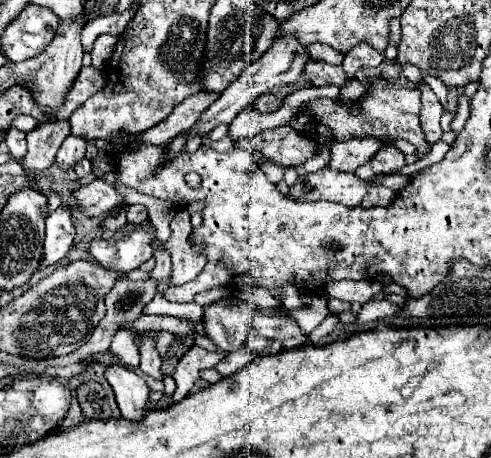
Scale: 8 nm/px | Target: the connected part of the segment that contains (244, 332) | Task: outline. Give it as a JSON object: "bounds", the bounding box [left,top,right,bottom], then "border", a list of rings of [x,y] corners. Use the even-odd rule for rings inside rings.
{"bounds":[204,302,252,354],"border":[[[240,302],[236,306],[218,306],[210,304],[204,308],[204,330],[214,344],[226,352],[232,354],[246,346],[246,340],[250,336],[250,324],[252,324],[252,306],[248,302]]]}

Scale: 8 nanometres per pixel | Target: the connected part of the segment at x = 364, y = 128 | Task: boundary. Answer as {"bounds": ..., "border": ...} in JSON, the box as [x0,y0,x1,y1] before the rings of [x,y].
{"bounds":[304,80,432,156],"border":[[[376,80],[374,86],[370,88],[370,92],[366,92],[360,100],[356,100],[356,104],[360,104],[360,116],[352,116],[348,112],[352,102],[336,104],[336,100],[332,100],[332,98],[312,100],[312,102],[304,104],[304,110],[308,114],[312,114],[318,122],[330,126],[336,140],[350,140],[350,138],[364,138],[364,136],[374,136],[380,140],[404,138],[416,146],[420,156],[430,154],[432,144],[426,140],[426,136],[420,128],[420,122],[418,122],[418,114],[420,114],[420,90],[418,88],[412,88],[412,90],[410,88],[394,88],[386,80]]]}

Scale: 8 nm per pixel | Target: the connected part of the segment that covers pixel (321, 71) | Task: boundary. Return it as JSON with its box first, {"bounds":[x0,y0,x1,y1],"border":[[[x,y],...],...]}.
{"bounds":[304,60,350,88],"border":[[[312,60],[312,64],[304,68],[304,78],[312,80],[314,86],[340,86],[342,88],[346,82],[350,82],[350,76],[344,72],[342,66],[332,66],[318,60]]]}

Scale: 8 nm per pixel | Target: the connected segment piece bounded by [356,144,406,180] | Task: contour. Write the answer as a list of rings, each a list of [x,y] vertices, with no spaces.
[[[384,144],[372,160],[368,160],[364,166],[360,166],[356,170],[356,174],[364,180],[370,180],[372,176],[378,174],[394,174],[400,172],[400,168],[404,166],[404,154],[400,150],[396,150],[392,144]]]

